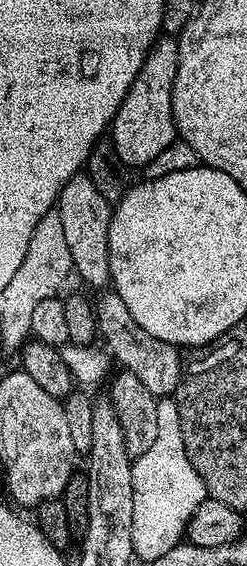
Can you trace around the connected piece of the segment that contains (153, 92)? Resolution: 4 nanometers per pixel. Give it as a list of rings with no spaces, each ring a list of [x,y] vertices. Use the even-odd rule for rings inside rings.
[[[162,35],[155,41],[147,53],[124,103],[114,116],[114,124],[109,126],[108,137],[114,147],[119,161],[123,161],[131,170],[141,170],[164,147],[176,140],[174,116],[172,115],[172,89],[176,83],[176,67],[178,66],[178,43],[173,36]]]

